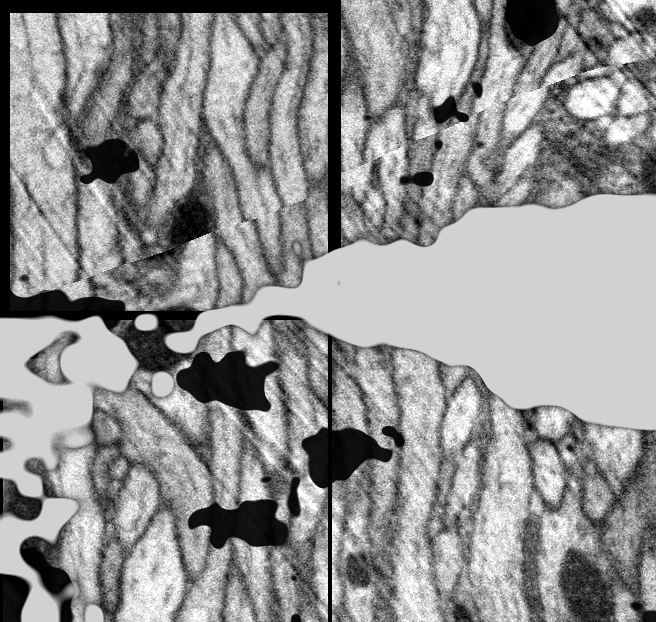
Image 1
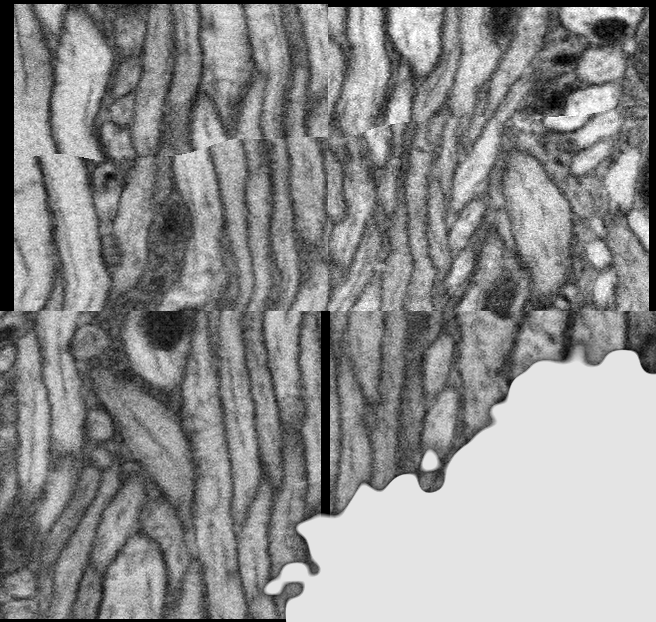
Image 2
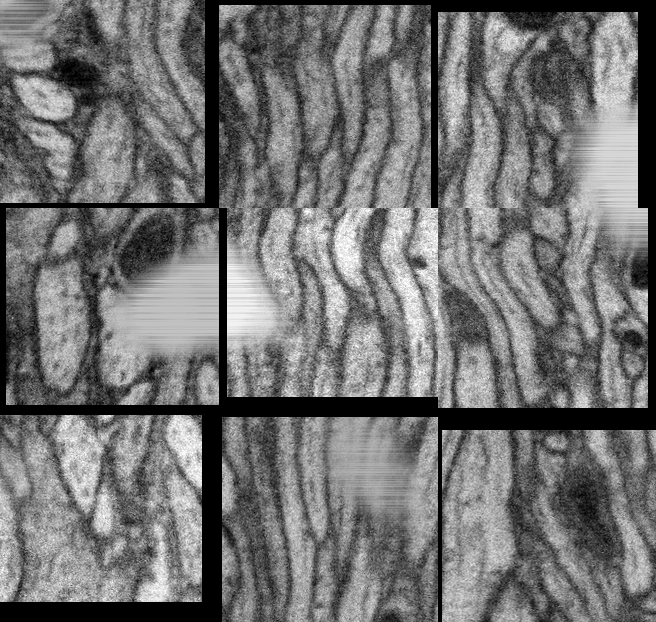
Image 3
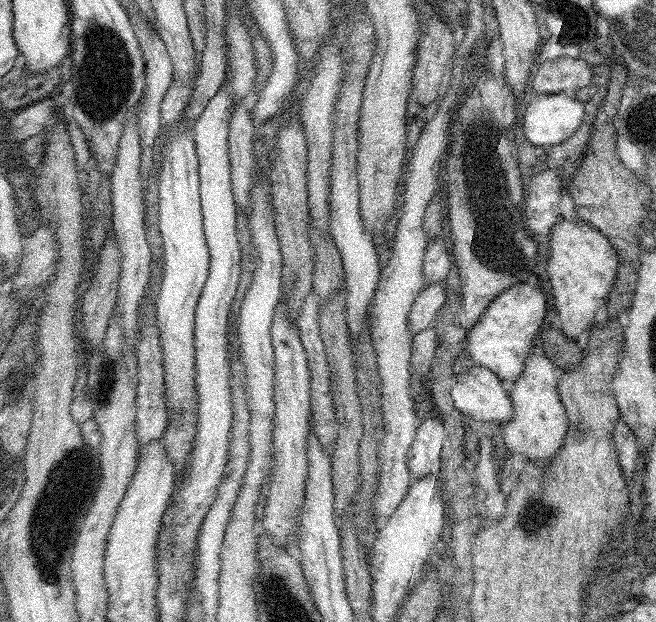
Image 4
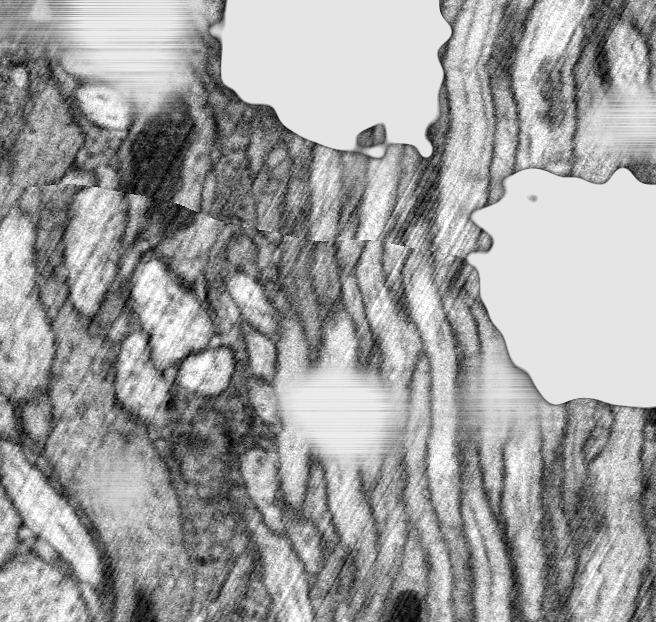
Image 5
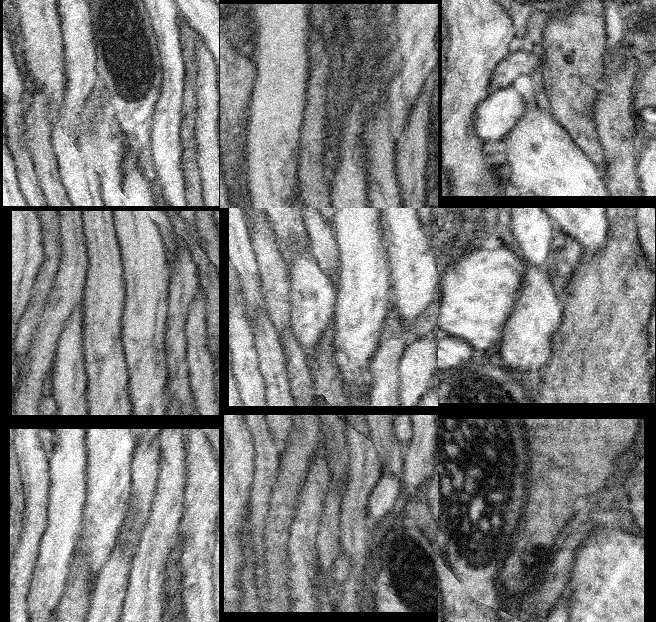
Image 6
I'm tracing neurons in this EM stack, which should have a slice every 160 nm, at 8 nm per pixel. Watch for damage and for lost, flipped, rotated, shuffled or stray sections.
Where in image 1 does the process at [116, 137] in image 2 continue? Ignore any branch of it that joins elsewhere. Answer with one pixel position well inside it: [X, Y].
[148, 134]

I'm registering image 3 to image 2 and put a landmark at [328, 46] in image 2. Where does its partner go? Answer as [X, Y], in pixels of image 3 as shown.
[324, 47]

